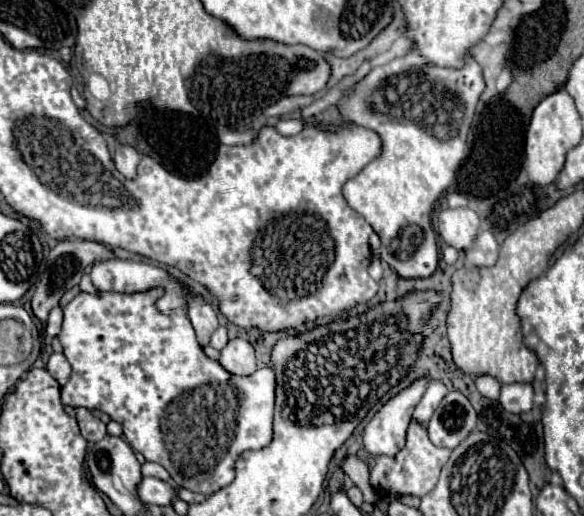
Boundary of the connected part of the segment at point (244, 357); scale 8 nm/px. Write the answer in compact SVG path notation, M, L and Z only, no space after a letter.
M239 337L227 343L227 347L221 351L219 363L231 375L251 375L257 369L251 343L247 339L239 339Z

